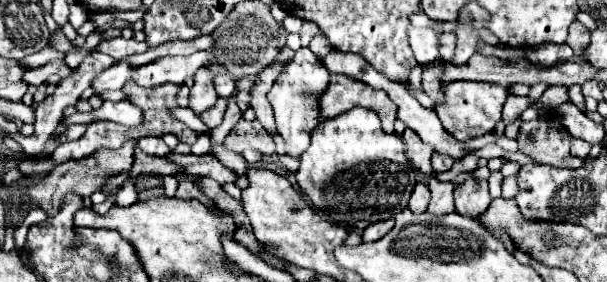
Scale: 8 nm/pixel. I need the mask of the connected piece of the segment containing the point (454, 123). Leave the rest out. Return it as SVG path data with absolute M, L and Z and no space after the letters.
M459 80L447 83L444 86L444 95L444 104L436 108L438 118L442 120L442 126L446 128L448 134L452 134L460 142L466 142L470 138L488 134L496 128L496 124L502 118L502 106L508 98L508 88L488 82Z

